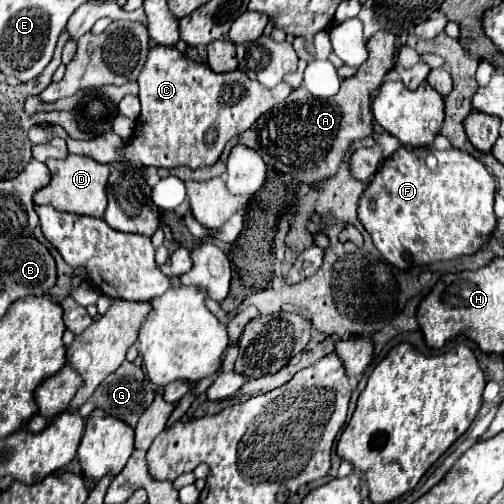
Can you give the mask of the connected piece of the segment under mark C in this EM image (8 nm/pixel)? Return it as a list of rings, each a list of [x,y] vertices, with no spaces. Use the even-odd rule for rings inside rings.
[[[168,46],[150,48],[144,70],[138,76],[142,114],[136,120],[134,134],[126,148],[126,158],[158,168],[188,166],[196,170],[212,166],[230,138],[248,130],[256,118],[292,92],[288,82],[266,88],[238,70],[218,74],[206,62],[196,62],[202,58],[194,48],[186,54]]]

